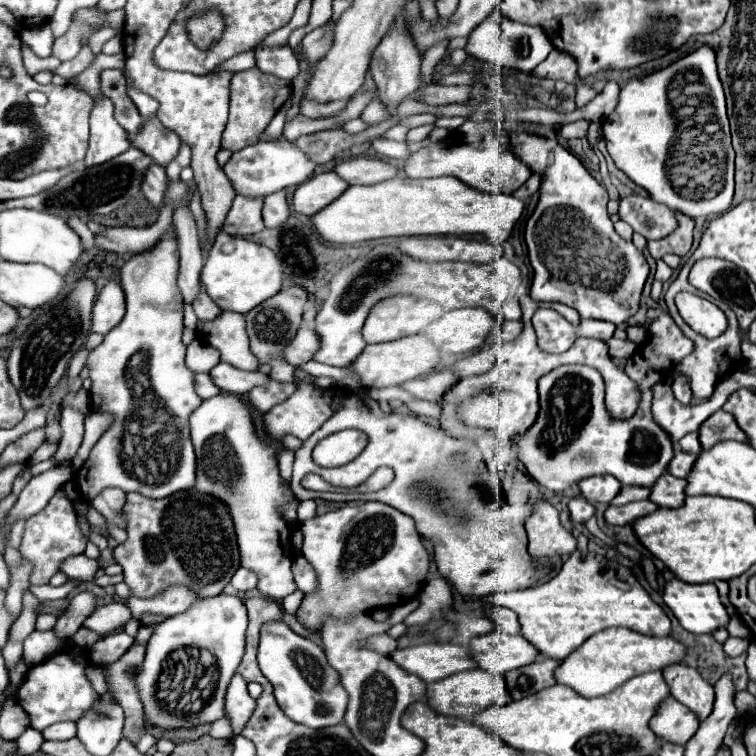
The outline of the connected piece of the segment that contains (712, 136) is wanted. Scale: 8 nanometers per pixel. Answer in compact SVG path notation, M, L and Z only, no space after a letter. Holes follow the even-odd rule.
M704 44L696 52L680 58L678 62L650 76L628 80L620 90L618 108L604 122L604 140L616 166L632 182L648 190L656 202L662 202L672 210L680 210L690 218L718 216L730 208L734 196L734 150L730 144L724 90L716 72L716 54L710 46ZM696 70L702 74L704 84L710 88L714 110L708 120L696 126L696 136L690 136L692 160L696 160L696 164L690 166L692 170L688 174L688 180L672 180L672 168L684 168L684 164L676 162L674 154L674 150L684 150L684 142L678 142L676 118L672 116L672 107L667 96L668 84L676 74Z

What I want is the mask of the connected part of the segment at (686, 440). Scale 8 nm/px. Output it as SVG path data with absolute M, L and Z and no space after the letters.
M690 432L678 444L680 444L680 448L684 452L692 452L692 454L700 454L702 452L702 446L700 446L700 440L698 440L698 432Z

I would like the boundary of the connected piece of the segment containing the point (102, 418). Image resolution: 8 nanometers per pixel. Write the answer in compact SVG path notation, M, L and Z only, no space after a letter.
M90 412L86 414L86 432L84 432L84 440L82 440L82 446L80 450L76 452L76 456L72 458L72 464L74 468L78 470L84 460L88 458L92 446L100 440L100 436L110 428L112 424L112 414L110 412Z

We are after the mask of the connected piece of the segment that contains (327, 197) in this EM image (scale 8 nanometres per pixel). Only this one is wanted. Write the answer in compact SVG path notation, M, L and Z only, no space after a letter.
M320 172L296 188L292 206L298 214L314 216L316 212L332 204L332 200L336 200L348 186L350 184L344 184L344 180L336 176L336 172Z

